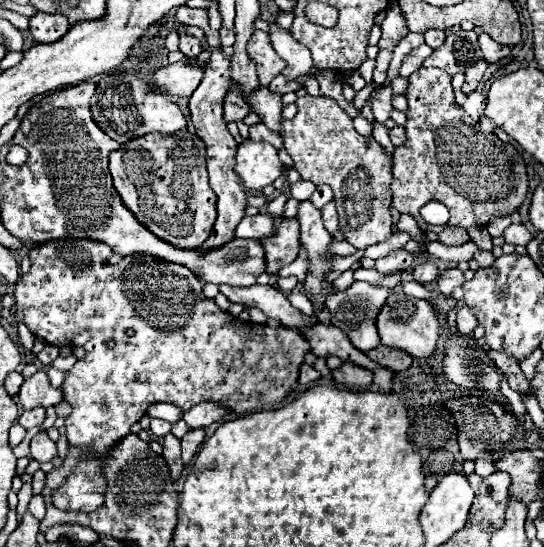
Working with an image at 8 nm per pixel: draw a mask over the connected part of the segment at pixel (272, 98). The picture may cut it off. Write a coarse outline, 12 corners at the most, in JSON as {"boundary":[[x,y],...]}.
{"boundary":[[236,83],[228,91],[242,95],[262,123],[280,131],[282,95],[260,85],[244,95]]}

